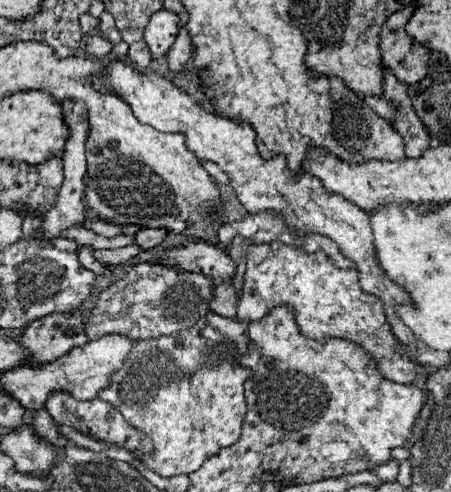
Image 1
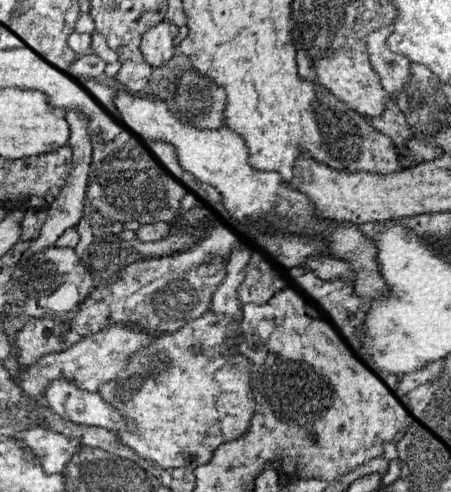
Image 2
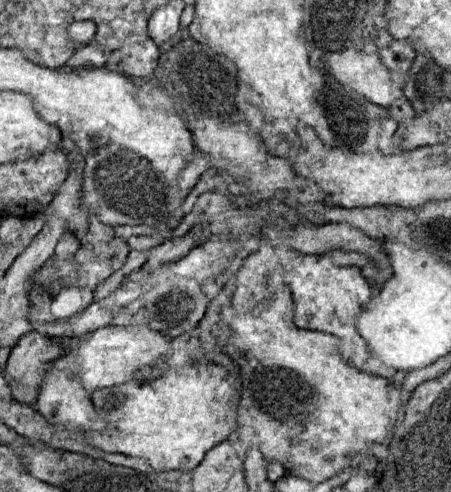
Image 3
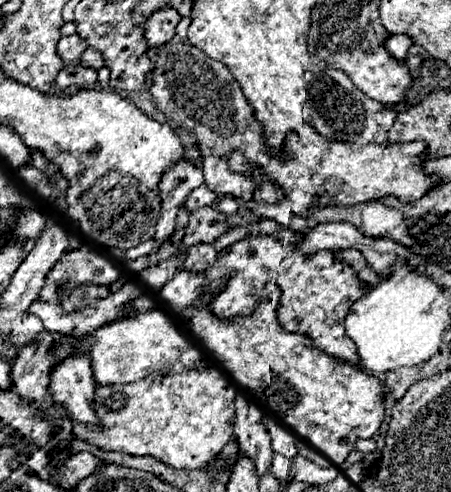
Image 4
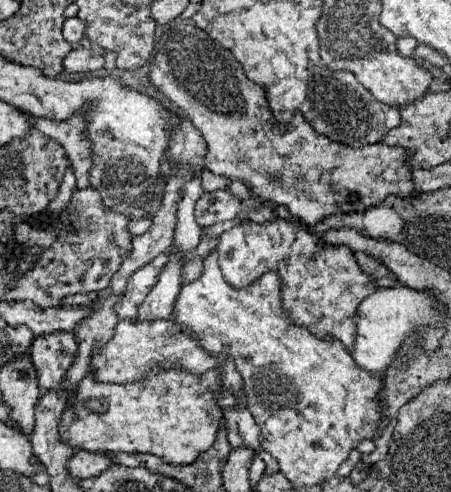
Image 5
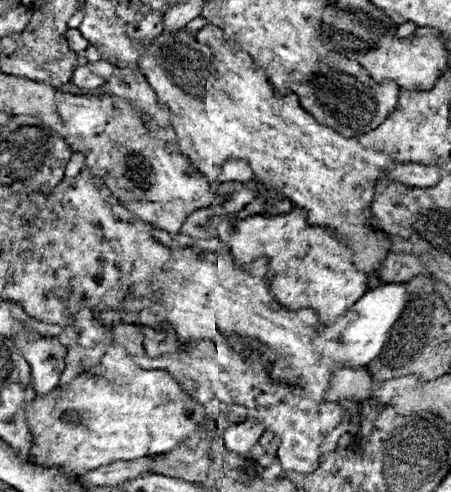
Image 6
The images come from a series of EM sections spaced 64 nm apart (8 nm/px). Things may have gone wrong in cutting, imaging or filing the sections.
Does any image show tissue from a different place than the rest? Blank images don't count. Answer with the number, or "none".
none

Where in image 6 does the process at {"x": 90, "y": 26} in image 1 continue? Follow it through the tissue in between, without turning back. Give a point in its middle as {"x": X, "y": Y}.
{"x": 76, "y": 40}

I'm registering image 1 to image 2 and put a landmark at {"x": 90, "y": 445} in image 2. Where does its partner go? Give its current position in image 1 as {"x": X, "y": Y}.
{"x": 89, "y": 449}

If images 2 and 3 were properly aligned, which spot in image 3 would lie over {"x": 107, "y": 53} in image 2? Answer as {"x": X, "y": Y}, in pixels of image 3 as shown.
{"x": 114, "y": 38}

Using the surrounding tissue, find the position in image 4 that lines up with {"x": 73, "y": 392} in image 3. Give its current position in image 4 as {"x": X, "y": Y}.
{"x": 82, "y": 391}

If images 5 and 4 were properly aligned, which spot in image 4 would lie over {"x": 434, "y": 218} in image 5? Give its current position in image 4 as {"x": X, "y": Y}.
{"x": 431, "y": 213}

